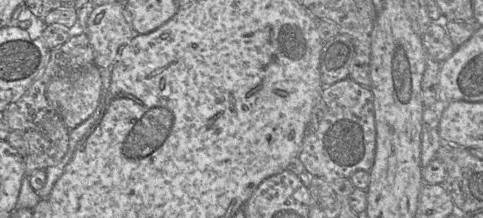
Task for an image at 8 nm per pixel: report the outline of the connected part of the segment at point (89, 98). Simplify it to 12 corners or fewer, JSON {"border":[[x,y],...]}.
{"border":[[95,65],[52,80],[46,98],[71,130],[104,97]]}

